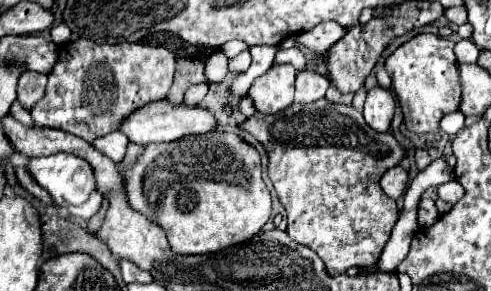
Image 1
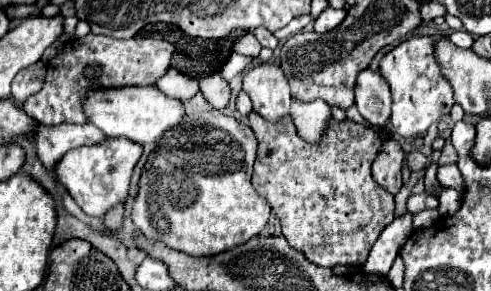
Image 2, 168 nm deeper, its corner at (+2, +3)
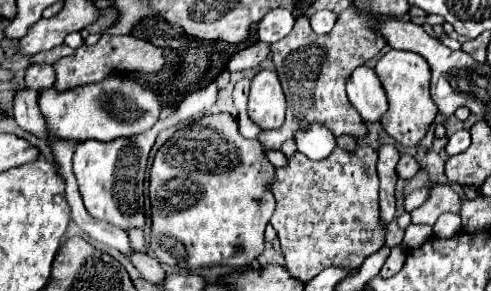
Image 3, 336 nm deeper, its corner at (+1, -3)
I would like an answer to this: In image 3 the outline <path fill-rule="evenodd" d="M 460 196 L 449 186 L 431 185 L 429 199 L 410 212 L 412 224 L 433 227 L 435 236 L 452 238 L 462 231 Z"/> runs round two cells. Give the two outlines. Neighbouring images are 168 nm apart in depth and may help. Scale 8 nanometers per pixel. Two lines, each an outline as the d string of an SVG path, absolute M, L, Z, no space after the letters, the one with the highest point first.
M431 185L429 199L410 212L412 224L435 225L445 212L460 211L460 196L449 186Z
M445 212L439 216L433 227L435 236L442 238L452 238L462 231L462 221L460 214L455 212Z

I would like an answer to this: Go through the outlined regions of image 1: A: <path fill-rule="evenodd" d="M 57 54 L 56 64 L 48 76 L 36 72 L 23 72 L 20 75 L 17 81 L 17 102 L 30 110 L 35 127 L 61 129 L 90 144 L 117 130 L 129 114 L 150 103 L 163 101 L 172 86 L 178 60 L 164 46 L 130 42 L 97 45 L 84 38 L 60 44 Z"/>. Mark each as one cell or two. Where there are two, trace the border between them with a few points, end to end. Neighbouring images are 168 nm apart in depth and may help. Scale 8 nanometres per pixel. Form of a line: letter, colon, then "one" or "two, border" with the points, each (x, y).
A: two, border (47, 76), (44, 94), (30, 110)

